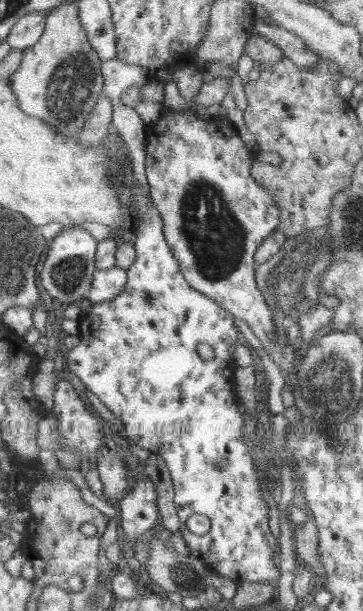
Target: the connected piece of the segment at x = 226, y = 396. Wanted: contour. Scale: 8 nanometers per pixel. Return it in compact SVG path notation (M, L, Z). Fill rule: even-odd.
M134 182L133 200L139 209L140 220L133 244L137 260L128 269L125 289L111 301L92 304L72 327L80 343L69 351L67 367L122 421L126 435L134 443L143 448L145 433L145 448L165 458L174 481L183 551L199 557L221 576L239 577L239 584L243 581L251 581L251 584L271 582L277 589L276 582L281 579L281 571L275 565L279 541L271 535L271 511L264 502L259 470L255 469L255 459L244 437L247 422L239 406L239 395L234 391L237 366L233 345L238 343L240 334L233 323L234 316L210 296L191 287L183 275L182 266L167 243L163 216L153 202L150 186L141 187L141 183ZM201 343L213 348L212 360L201 359ZM195 514L210 520L210 530L203 536L193 536L187 529L187 519Z

